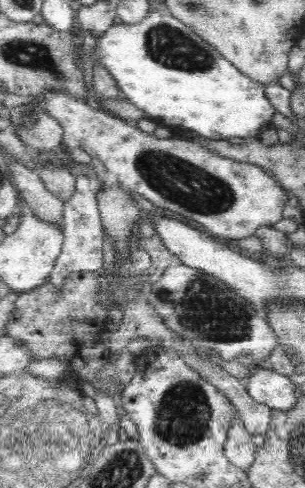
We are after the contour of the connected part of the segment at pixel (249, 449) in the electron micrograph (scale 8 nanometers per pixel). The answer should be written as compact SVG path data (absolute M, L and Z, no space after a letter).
M238 417L230 422L227 438L223 445L225 456L238 468L247 471L254 461L255 445L250 442L252 435L244 428Z

